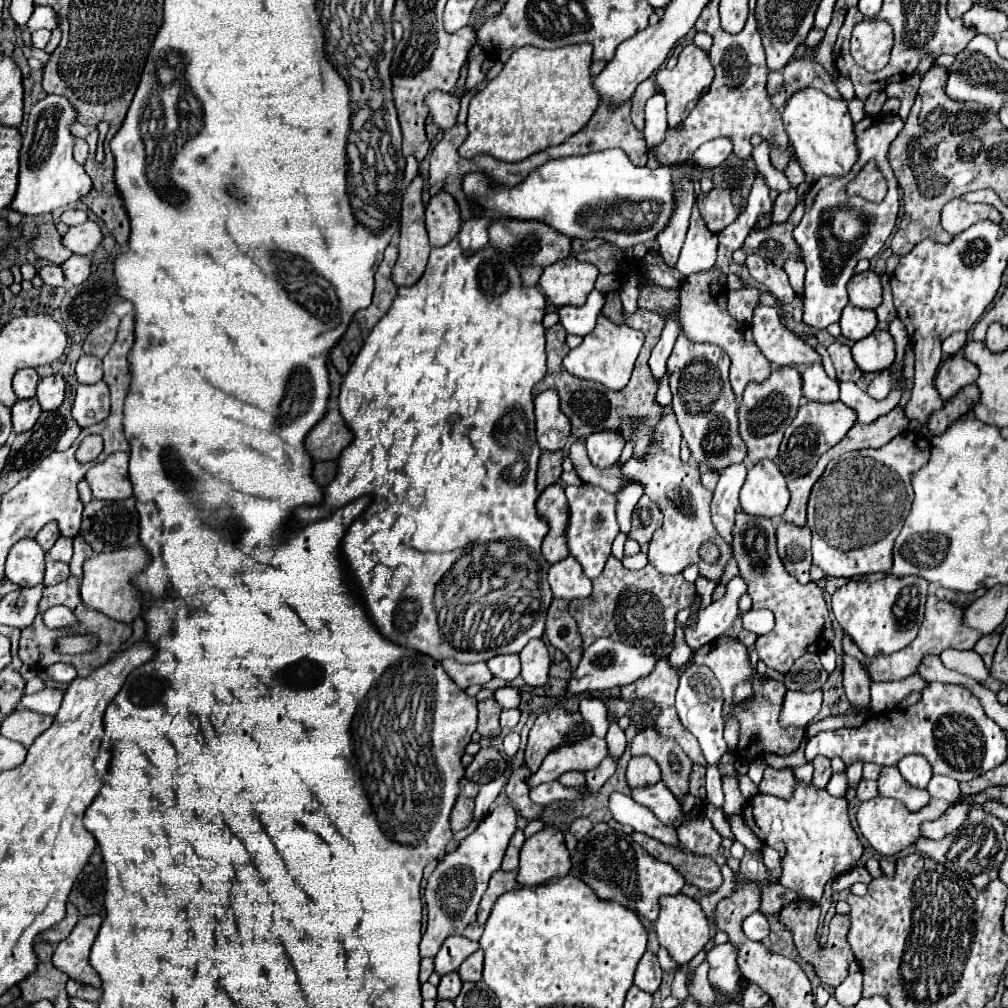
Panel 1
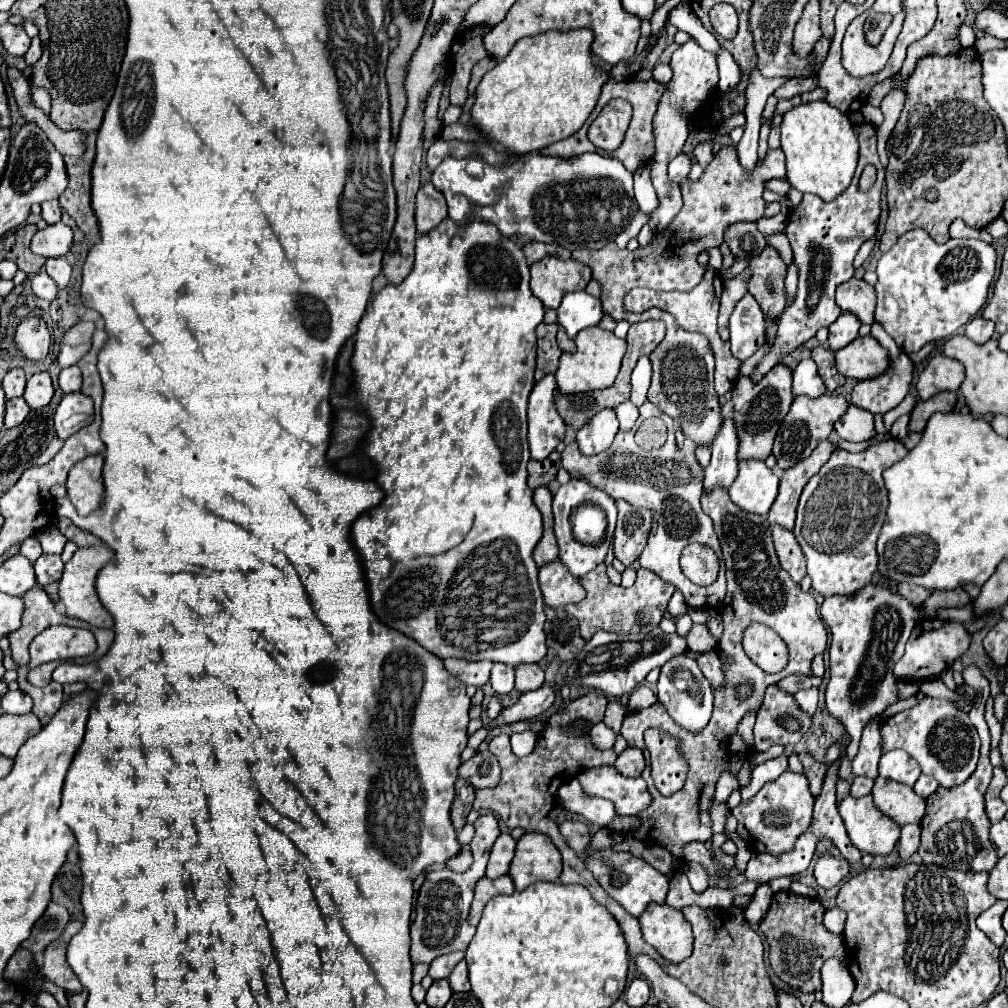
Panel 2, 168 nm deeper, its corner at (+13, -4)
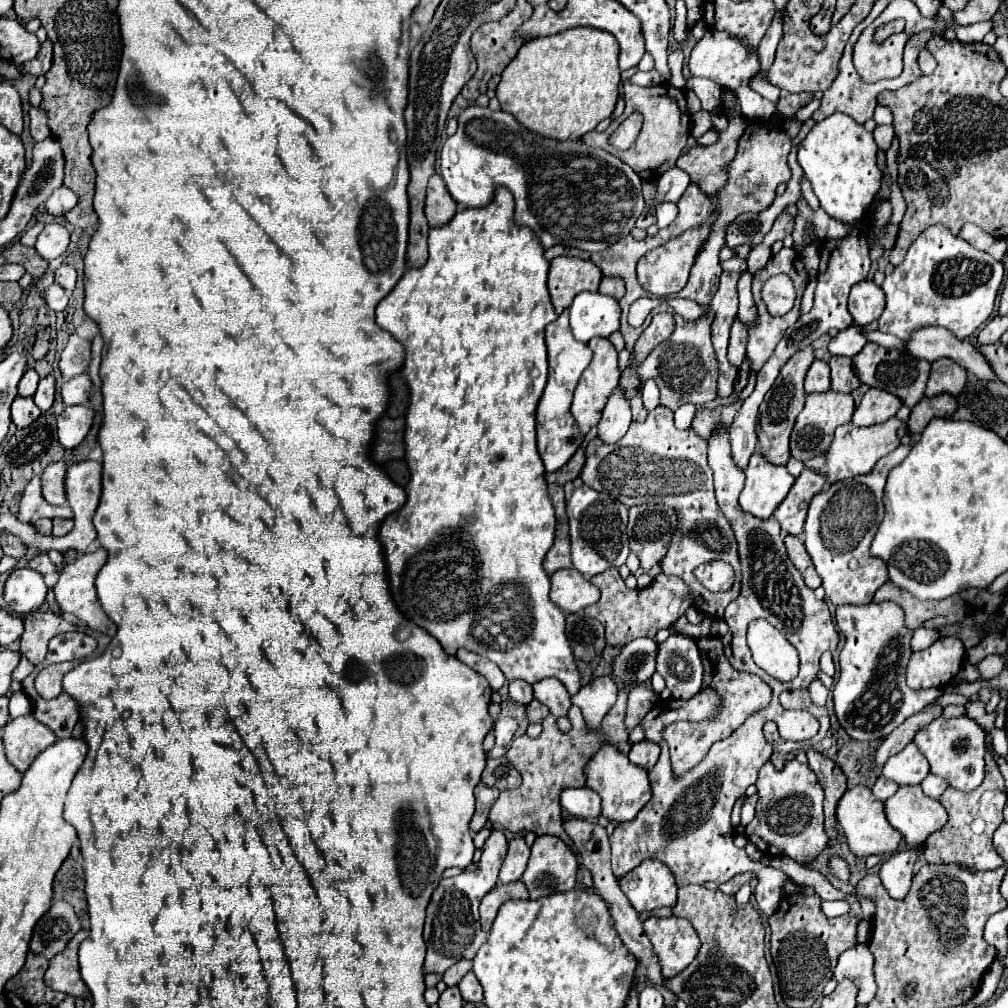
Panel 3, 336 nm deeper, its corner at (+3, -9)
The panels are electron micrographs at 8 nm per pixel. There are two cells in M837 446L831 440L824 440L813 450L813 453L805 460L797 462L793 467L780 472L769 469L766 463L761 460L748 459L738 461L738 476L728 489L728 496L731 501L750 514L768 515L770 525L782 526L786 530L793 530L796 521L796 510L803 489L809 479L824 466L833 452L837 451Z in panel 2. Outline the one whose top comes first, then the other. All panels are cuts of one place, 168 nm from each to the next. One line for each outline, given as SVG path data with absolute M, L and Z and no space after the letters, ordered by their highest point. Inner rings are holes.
M831 440L821 441L809 457L780 472L778 495L768 513L770 525L778 525L786 528L786 530L793 530L797 505L803 489L809 479L829 461L829 457L837 449L837 446Z
M738 461L738 476L728 496L744 512L768 515L778 495L779 481L779 472L769 469L764 461Z

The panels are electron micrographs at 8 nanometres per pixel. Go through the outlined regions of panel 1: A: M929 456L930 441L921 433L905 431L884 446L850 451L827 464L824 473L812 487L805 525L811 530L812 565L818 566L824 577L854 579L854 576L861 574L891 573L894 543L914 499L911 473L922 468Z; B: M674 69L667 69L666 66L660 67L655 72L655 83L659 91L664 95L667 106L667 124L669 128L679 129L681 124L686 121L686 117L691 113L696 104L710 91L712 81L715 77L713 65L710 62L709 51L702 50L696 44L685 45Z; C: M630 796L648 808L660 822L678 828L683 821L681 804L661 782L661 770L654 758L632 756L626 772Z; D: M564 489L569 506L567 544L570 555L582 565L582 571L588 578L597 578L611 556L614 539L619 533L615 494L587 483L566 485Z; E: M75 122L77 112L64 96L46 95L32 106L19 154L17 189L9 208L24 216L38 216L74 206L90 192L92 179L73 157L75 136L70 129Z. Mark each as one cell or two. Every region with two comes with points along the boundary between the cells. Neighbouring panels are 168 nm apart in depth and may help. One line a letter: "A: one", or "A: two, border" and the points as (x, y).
A: one
B: one
C: two, border (660, 781), (644, 785), (629, 788)
D: one
E: one

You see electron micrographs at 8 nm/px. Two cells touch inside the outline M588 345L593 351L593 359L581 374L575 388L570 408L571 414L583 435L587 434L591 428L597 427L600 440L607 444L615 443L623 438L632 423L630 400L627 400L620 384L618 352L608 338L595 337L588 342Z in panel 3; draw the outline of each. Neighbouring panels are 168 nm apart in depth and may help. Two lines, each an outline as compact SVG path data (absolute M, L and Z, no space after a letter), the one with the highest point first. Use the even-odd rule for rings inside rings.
M595 337L588 342L588 345L591 351L593 351L593 359L591 359L591 363L581 374L570 408L571 414L573 414L575 421L577 421L577 426L583 435L599 424L603 408L605 408L609 396L618 387L621 380L618 352L616 352L611 341L608 338Z
M622 384L612 391L597 424L598 437L604 443L610 444L619 441L629 430L632 423L632 409L630 400L627 400Z

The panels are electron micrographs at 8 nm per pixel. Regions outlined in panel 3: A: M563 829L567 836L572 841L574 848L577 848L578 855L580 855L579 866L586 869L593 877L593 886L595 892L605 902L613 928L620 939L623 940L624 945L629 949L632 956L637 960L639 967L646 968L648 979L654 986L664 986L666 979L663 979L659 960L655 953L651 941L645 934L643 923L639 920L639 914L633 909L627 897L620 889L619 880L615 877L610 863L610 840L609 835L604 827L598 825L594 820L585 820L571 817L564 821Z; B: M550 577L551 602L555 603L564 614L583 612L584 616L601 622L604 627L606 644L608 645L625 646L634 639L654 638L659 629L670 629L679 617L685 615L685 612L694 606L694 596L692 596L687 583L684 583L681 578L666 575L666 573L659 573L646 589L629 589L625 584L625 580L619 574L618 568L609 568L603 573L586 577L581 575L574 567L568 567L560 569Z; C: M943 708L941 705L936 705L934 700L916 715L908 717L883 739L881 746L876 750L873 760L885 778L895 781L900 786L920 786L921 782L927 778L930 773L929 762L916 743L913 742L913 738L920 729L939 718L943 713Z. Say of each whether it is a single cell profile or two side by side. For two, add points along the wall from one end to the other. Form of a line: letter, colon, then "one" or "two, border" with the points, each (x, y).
A: one
B: two, border (590, 577), (590, 581), (598, 589), (599, 597), (583, 611)
C: two, border (912, 742), (909, 742), (895, 752), (880, 768)

